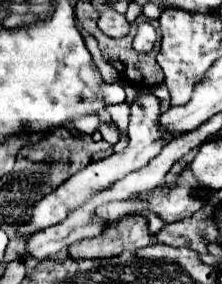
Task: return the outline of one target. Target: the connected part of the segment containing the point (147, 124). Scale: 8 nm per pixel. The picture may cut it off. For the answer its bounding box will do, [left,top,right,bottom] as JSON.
[20,92,174,234]

